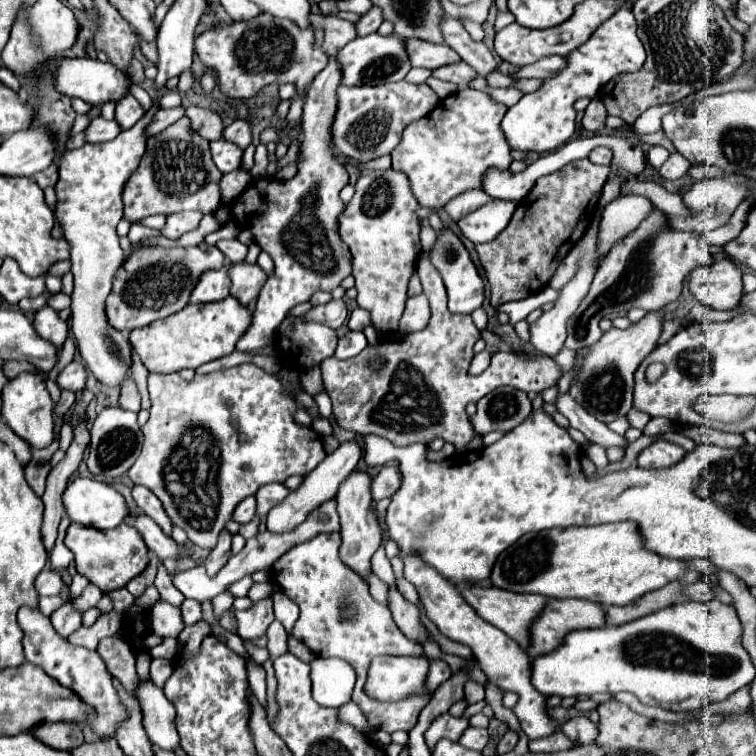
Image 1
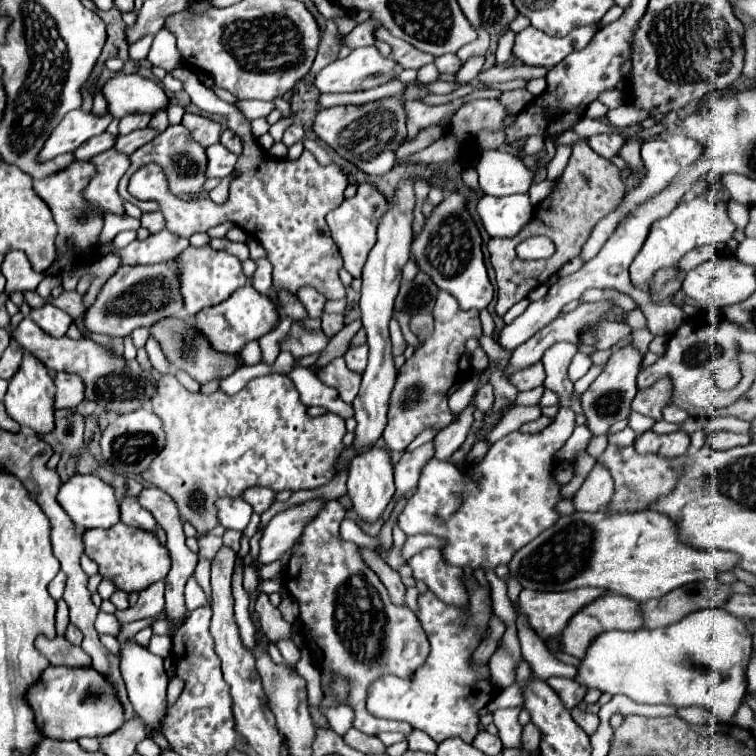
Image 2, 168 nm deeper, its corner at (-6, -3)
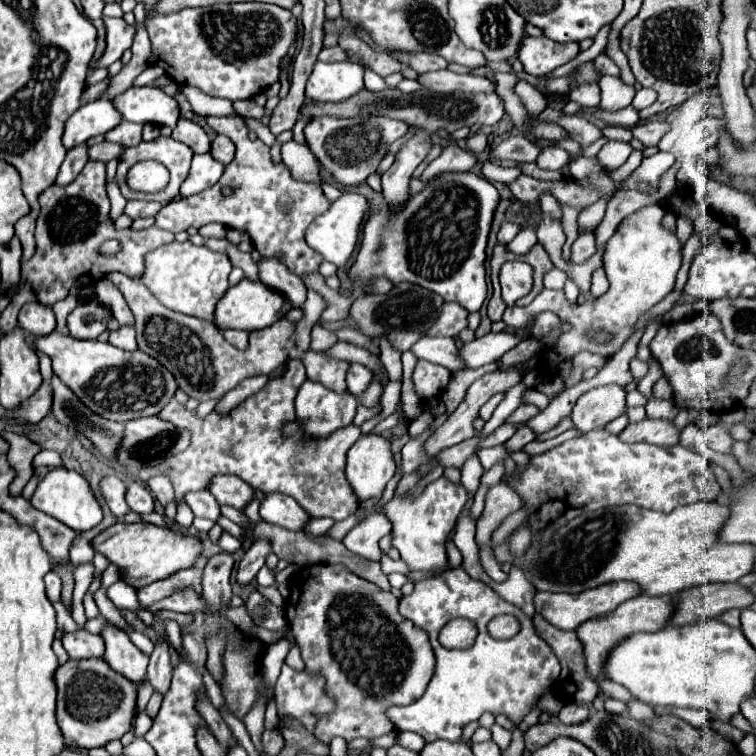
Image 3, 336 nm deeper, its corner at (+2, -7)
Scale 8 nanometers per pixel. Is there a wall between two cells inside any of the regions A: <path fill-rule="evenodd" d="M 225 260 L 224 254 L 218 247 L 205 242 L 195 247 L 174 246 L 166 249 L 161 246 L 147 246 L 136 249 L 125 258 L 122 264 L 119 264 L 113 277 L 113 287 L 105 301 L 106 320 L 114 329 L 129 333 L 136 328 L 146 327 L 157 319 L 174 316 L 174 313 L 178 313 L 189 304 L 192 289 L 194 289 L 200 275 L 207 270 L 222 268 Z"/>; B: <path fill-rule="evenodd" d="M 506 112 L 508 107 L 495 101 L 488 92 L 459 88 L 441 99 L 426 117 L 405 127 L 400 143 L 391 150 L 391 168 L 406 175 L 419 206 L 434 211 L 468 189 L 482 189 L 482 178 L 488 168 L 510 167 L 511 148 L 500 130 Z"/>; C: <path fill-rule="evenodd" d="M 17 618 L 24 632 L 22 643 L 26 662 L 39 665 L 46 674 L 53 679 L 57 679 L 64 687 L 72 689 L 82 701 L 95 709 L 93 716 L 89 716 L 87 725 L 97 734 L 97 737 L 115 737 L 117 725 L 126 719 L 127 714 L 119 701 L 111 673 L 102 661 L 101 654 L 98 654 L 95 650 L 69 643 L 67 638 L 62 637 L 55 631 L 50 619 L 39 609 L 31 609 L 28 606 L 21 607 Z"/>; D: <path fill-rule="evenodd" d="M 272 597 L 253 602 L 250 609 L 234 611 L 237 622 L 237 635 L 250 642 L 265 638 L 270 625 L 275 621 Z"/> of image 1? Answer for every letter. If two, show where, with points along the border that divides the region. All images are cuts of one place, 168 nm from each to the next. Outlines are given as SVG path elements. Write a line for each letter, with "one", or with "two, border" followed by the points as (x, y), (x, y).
A: one
B: one
C: one
D: one

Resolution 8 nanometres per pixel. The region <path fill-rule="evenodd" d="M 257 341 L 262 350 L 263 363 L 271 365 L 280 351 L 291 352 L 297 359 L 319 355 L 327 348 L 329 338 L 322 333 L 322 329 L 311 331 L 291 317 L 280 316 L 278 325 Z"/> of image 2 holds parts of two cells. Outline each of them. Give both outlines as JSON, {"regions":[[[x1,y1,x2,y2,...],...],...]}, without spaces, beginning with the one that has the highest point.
{"regions":[[[280,316,278,325,257,340,260,350,262,350,263,363,271,365,275,362,278,353,281,351,281,343,289,335,294,321,291,317]],[[294,321,281,343,281,351,291,352,294,358,301,359,314,354,319,355,327,348,329,338,322,333,322,329,311,331,303,328,299,321]]]}

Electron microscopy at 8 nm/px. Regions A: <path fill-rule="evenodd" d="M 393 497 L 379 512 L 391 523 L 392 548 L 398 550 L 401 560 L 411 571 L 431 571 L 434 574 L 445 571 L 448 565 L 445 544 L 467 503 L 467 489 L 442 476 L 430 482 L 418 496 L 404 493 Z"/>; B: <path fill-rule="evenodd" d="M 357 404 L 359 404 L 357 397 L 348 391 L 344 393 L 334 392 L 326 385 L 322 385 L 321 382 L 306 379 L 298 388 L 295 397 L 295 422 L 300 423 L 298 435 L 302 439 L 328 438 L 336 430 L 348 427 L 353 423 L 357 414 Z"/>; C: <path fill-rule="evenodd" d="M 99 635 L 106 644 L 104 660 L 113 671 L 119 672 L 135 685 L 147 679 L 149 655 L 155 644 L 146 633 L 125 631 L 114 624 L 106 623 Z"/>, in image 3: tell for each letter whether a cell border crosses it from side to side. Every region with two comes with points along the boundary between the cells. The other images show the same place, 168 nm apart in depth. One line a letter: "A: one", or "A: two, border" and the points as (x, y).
A: one
B: one
C: two, border (128, 631), (128, 637), (148, 655)

